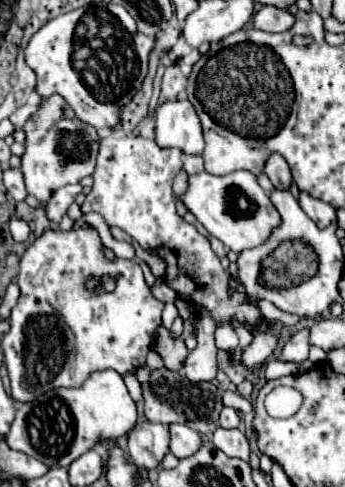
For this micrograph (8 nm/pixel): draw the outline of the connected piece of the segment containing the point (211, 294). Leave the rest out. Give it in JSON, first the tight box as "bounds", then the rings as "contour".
{"bounds":[82,136,278,370],"contour":[[[140,136],[128,138],[102,138],[100,152],[96,160],[96,170],[92,174],[94,186],[82,204],[82,214],[98,212],[108,226],[118,226],[128,236],[132,236],[146,252],[162,258],[166,262],[164,282],[194,308],[204,308],[220,324],[232,324],[238,320],[248,328],[254,340],[242,350],[242,366],[254,370],[270,358],[278,346],[278,322],[270,320],[268,330],[260,332],[264,316],[260,308],[246,300],[242,292],[230,292],[228,272],[220,266],[220,258],[212,252],[210,242],[202,236],[194,224],[188,224],[180,214],[176,214],[172,180],[182,170],[182,152],[176,148],[160,148],[154,140]]]}

